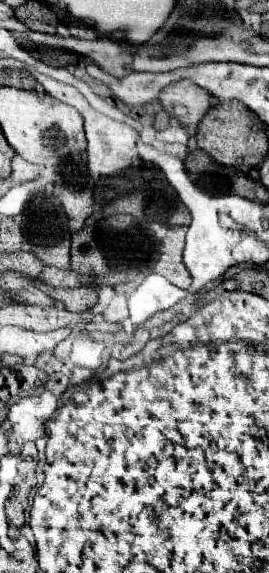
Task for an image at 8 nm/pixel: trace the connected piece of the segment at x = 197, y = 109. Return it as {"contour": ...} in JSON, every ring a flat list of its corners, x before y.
{"contour":[[180,80,180,82,166,86,158,98,160,98,160,104,164,106,164,110,170,116,176,116,182,126,196,126,212,106,212,96,204,88,196,86,192,80]]}

